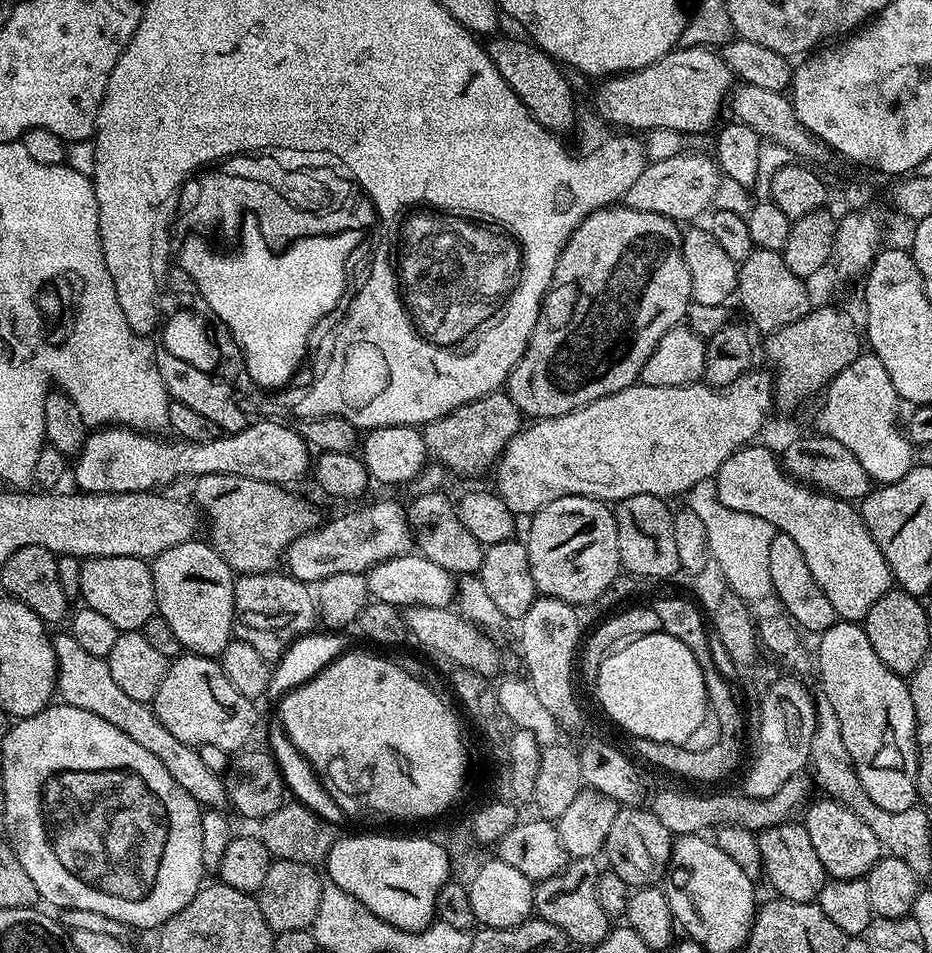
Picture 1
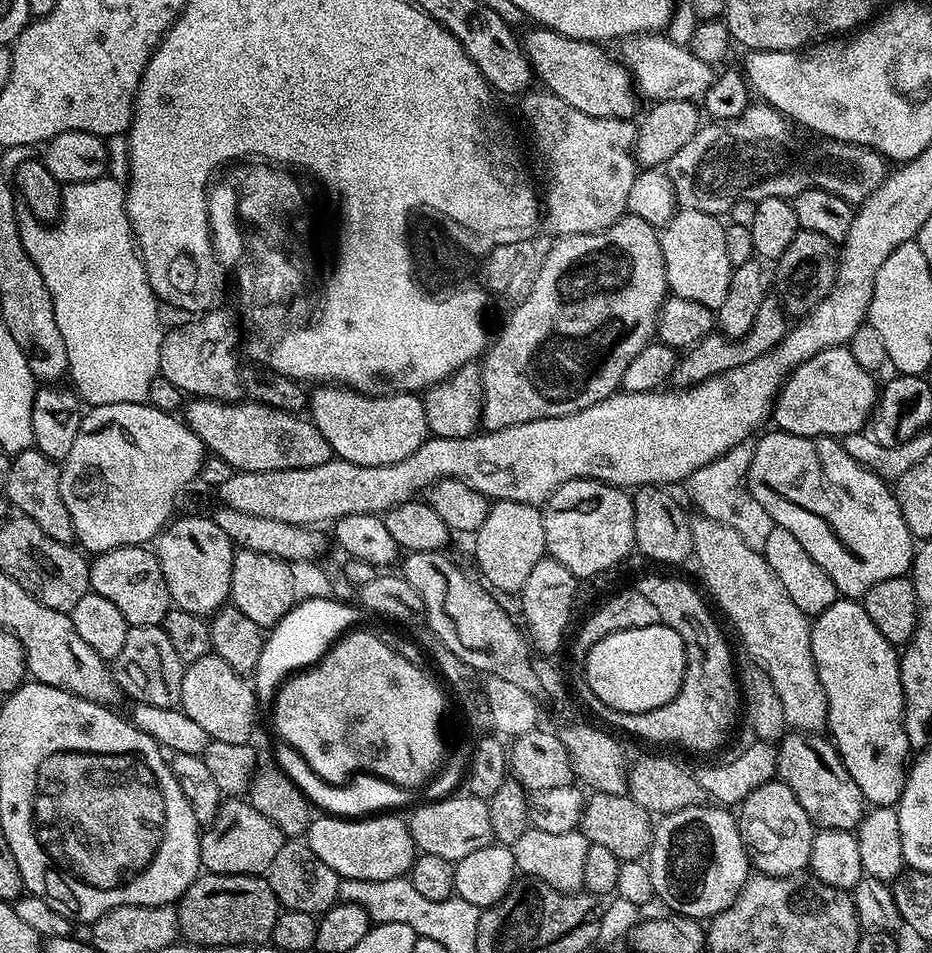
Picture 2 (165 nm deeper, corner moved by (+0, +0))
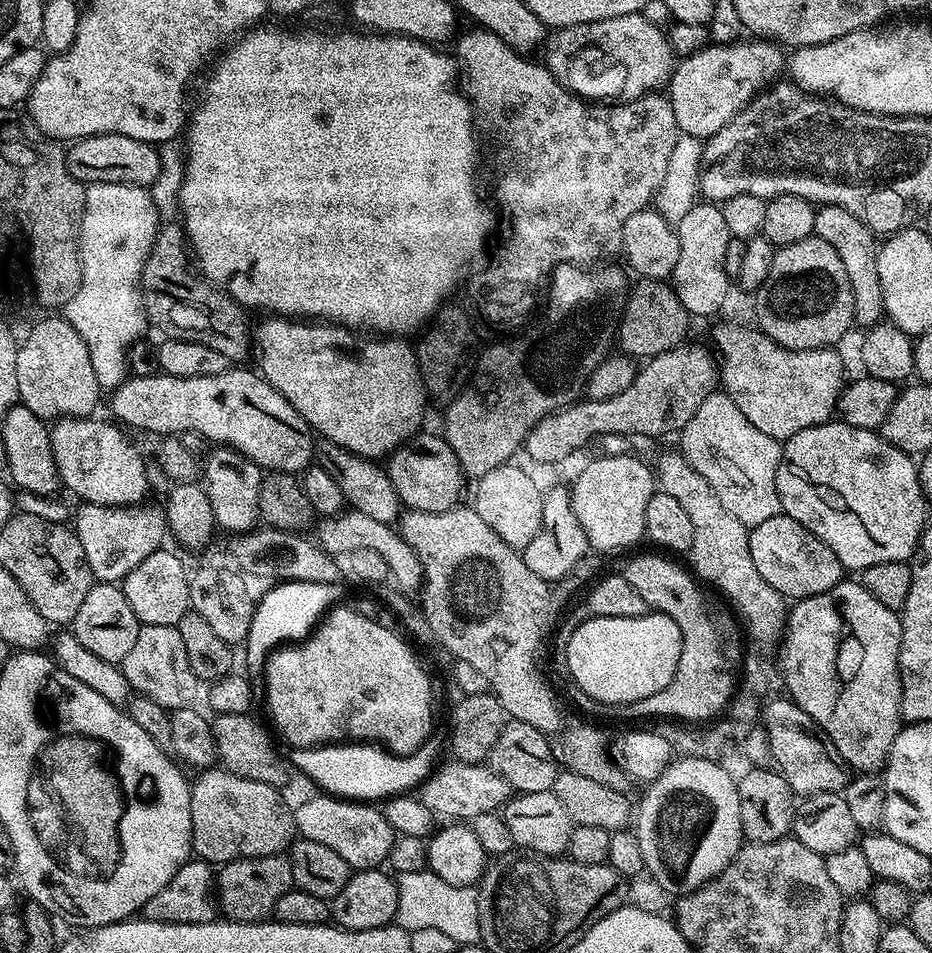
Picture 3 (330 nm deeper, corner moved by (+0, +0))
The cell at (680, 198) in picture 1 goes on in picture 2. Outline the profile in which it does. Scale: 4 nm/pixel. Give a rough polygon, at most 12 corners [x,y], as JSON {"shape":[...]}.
{"shape":[[749,103],[666,165],[680,208],[821,188],[853,206],[885,178],[872,148],[796,136]]}

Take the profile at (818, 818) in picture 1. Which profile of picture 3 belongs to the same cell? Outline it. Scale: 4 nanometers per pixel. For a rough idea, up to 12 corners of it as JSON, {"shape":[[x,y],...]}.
{"shape":[[791,699],[762,727],[793,793],[843,793],[850,769]]}

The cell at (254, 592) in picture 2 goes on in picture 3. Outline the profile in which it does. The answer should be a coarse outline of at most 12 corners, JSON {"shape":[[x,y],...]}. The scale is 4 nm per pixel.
{"shape":[[227,446],[209,451],[202,487],[221,529],[250,533],[265,473]]}

